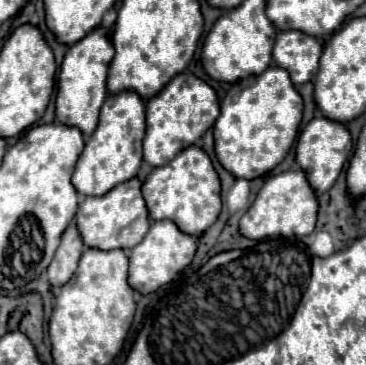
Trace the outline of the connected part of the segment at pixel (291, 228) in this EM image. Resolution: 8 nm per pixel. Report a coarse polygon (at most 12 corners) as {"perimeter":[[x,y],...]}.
{"perimeter":[[303,169],[265,179],[239,221],[249,239],[313,233],[319,203]]}

